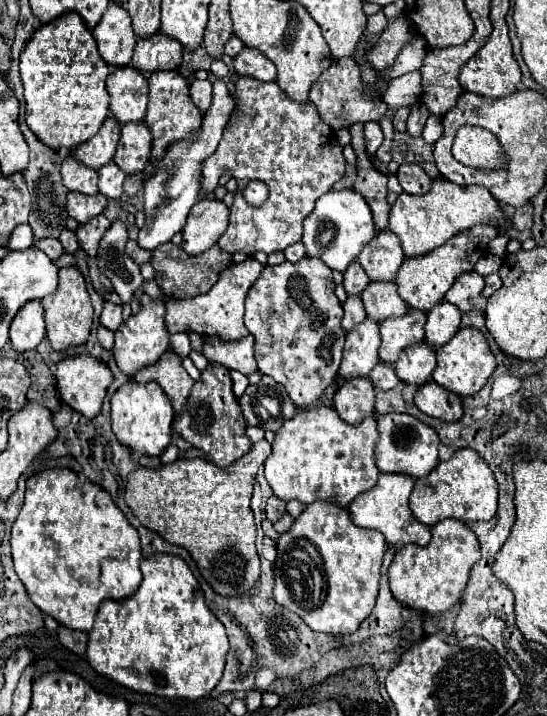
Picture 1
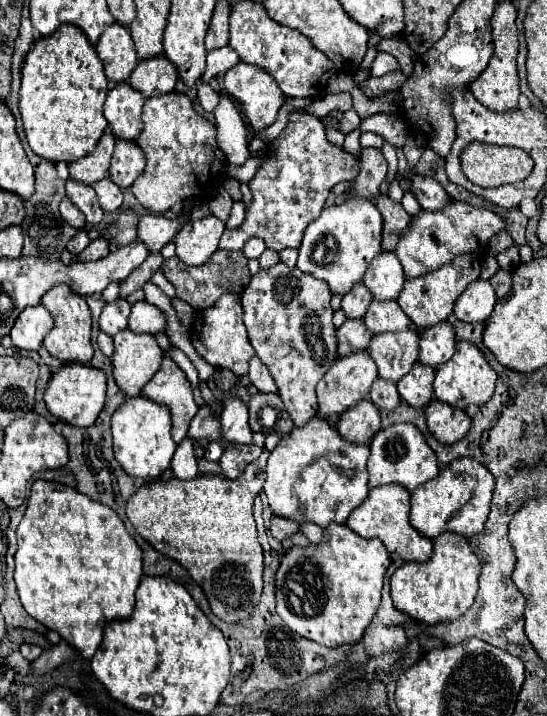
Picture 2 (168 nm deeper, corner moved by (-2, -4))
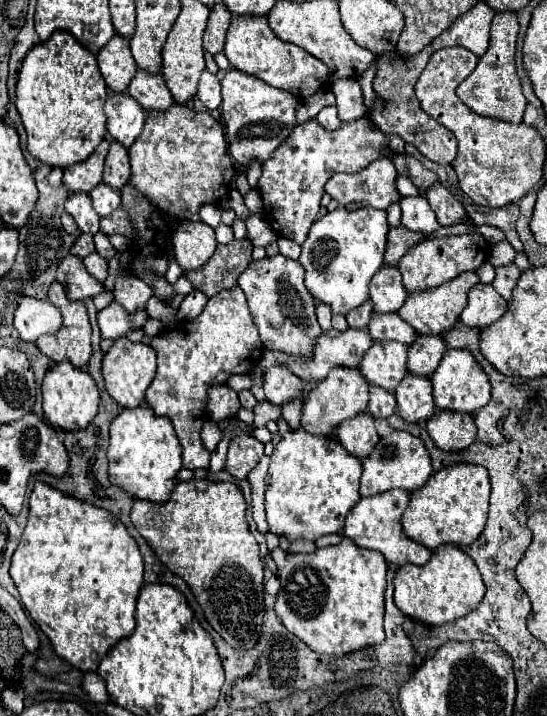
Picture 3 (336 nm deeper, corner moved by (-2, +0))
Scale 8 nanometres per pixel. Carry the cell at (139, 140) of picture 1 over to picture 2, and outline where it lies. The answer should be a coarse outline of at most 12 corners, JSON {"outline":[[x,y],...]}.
{"outline":[[116,140],[110,180],[128,188],[146,160],[136,142]]}

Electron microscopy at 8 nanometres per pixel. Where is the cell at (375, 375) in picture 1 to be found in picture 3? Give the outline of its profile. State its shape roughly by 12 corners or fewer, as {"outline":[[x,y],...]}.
{"outline":[[370,386],[368,412],[388,418],[396,410],[396,398],[388,390]]}

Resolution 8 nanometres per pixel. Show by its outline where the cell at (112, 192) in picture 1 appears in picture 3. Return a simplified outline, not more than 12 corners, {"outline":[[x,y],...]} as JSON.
{"outline":[[100,182],[92,192],[94,210],[110,216],[120,206],[120,190]]}

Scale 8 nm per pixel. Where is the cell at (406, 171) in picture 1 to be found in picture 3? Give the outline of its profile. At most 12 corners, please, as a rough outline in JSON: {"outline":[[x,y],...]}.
{"outline":[[440,182],[426,190],[426,200],[442,226],[466,218],[458,198]]}

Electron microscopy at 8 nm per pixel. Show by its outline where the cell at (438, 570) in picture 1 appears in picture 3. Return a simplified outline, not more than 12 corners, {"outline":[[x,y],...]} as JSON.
{"outline":[[454,544],[394,576],[394,602],[442,626],[474,610],[484,582]]}

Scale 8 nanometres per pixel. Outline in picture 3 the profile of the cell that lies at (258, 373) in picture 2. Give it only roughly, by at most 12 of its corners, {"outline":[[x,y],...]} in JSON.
{"outline":[[286,364],[264,372],[268,402],[284,404],[304,392],[304,384]]}

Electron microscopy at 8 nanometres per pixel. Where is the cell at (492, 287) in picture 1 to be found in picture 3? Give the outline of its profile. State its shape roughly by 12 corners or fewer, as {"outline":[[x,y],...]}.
{"outline":[[516,264],[498,266],[494,284],[502,298],[512,298],[520,278]]}

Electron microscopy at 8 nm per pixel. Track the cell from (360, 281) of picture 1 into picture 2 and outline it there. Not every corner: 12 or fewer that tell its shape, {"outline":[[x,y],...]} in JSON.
{"outline":[[358,284],[342,298],[346,318],[364,318],[372,296]]}

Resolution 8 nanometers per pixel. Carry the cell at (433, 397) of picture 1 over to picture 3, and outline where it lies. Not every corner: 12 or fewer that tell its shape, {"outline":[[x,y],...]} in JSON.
{"outline":[[436,410],[426,430],[440,450],[474,442],[470,414]]}

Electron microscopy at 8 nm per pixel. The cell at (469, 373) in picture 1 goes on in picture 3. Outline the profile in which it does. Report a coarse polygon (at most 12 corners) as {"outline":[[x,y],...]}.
{"outline":[[466,348],[448,350],[430,376],[442,410],[472,414],[492,384]]}

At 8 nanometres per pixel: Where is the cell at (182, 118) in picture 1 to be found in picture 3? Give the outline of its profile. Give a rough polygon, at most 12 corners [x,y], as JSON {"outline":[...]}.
{"outline":[[184,104],[148,110],[130,184],[190,220],[230,188],[226,130]]}

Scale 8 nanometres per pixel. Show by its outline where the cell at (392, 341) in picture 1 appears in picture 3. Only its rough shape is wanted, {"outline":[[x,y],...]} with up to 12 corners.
{"outline":[[372,342],[360,370],[394,392],[408,374],[408,346]]}

